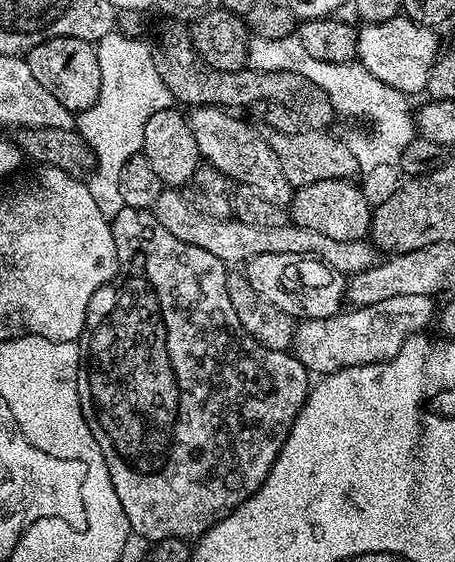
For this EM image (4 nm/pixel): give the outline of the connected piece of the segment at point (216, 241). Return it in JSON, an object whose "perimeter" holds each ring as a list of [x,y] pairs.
{"perimeter":[[[164,188],[150,210],[155,214],[158,224],[162,224],[166,232],[170,232],[170,236],[178,236],[178,240],[186,244],[194,244],[194,248],[211,252],[226,264],[233,264],[232,262],[247,264],[253,258],[271,254],[303,254],[320,259],[331,270],[351,276],[375,266],[378,261],[378,251],[368,240],[358,242],[333,240],[331,236],[322,236],[322,232],[314,232],[311,228],[291,224],[278,228],[254,228],[254,224],[207,218],[200,212],[196,212],[187,202],[185,195],[176,188]]]}

